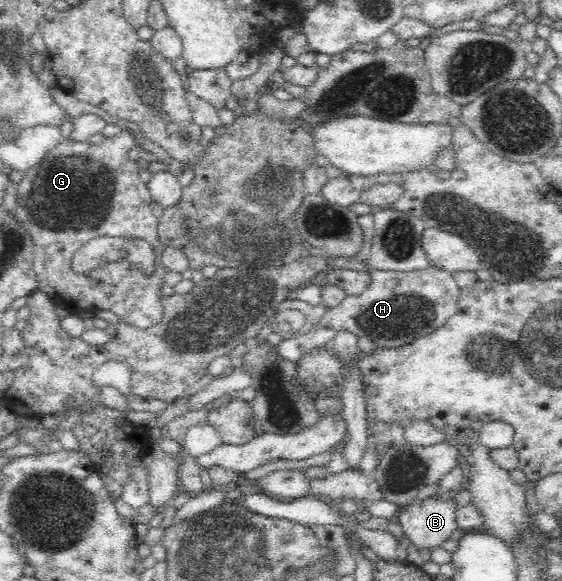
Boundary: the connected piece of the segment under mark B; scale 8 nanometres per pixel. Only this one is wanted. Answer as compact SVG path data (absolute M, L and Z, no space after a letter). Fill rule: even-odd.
M434 494L403 507L396 520L417 550L432 551L459 534L457 508L453 497Z

